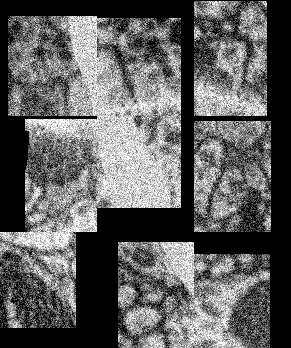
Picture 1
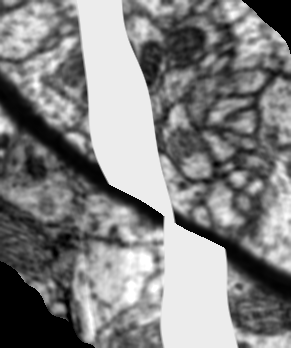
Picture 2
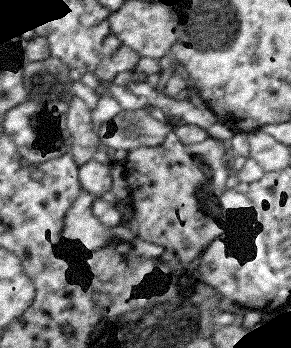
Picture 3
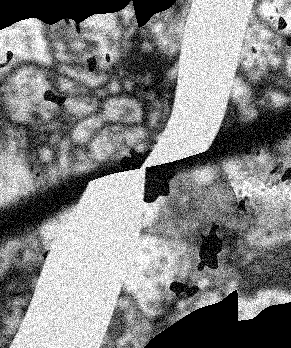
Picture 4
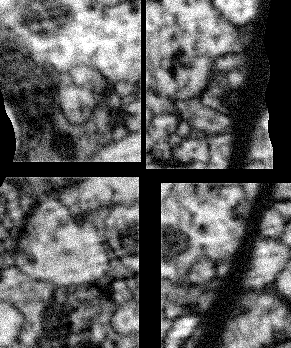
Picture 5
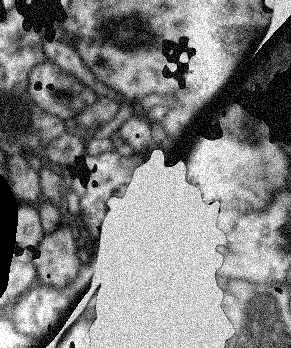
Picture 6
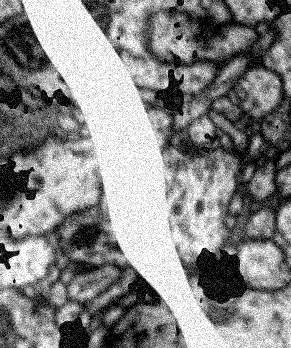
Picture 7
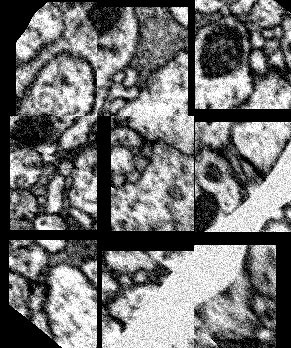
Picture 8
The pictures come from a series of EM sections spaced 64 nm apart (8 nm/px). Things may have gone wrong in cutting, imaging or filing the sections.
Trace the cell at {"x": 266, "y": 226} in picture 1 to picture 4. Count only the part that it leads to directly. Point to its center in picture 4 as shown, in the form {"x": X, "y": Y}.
{"x": 78, "y": 106}

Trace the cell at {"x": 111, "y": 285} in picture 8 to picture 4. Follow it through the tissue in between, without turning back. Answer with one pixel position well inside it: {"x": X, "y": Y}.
{"x": 64, "y": 85}

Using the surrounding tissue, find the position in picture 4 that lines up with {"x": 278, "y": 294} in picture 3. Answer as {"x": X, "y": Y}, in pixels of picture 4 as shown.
{"x": 154, "y": 309}

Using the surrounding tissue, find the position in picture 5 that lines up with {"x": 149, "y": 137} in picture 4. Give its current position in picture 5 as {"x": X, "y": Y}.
{"x": 188, "y": 138}

